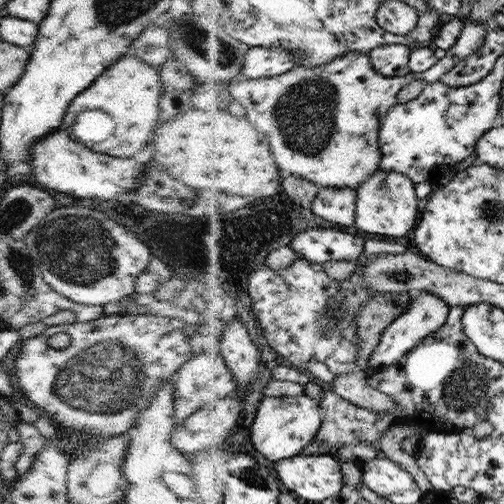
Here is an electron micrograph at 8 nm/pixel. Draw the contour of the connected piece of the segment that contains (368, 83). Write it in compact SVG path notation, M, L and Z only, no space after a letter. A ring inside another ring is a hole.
M486 23L463 25L454 48L446 50L446 55L428 72L412 72L408 76L386 76L374 68L371 53L352 51L328 64L316 67L302 65L283 75L236 80L219 88L226 93L229 104L242 111L253 123L258 124L261 130L268 133L271 137L272 151L285 175L304 177L321 187L358 189L366 179L381 170L384 154L380 144L380 132L384 119L400 104L400 92L414 79L423 80L427 85L440 80L456 67L460 59L476 53L484 41L484 35Z

